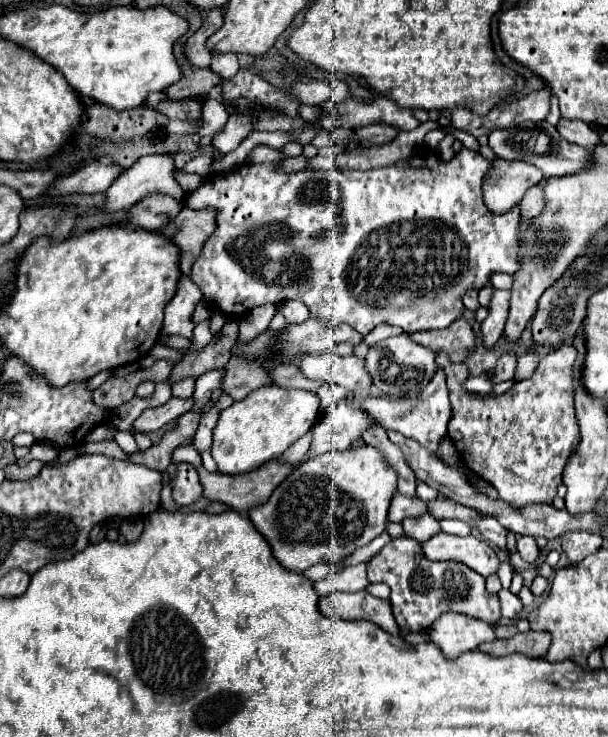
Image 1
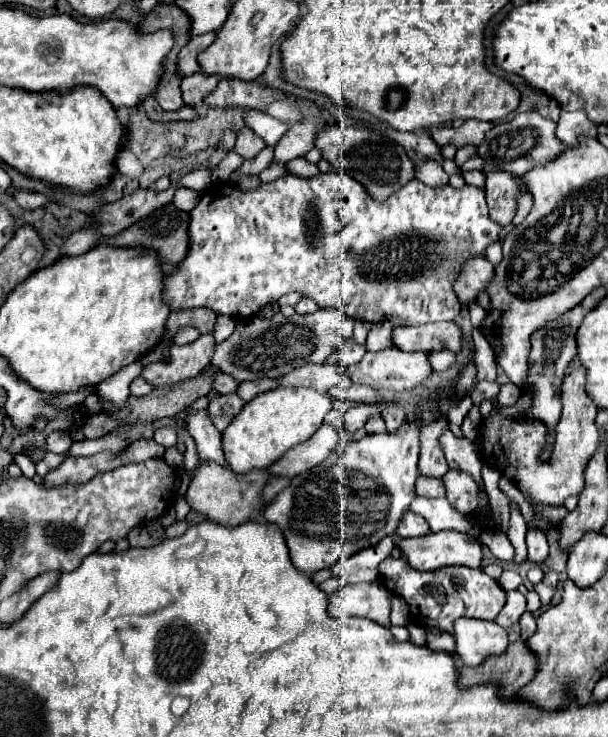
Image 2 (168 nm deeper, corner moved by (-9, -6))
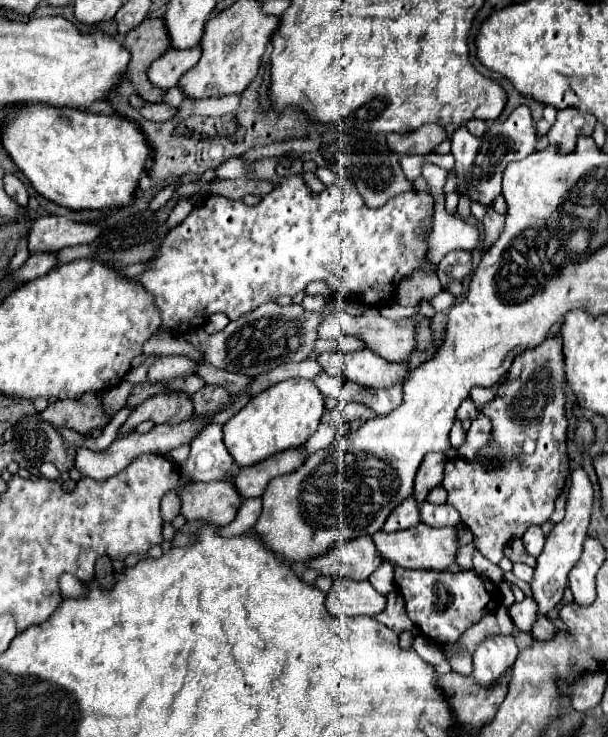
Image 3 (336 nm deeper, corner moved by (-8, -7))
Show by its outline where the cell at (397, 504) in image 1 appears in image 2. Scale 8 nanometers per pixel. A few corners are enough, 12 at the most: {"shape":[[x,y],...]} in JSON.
{"shape":[[420,498],[410,504],[432,532],[456,530],[480,536],[474,518],[446,498]]}

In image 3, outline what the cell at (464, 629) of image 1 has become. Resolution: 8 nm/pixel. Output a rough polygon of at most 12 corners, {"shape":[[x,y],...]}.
{"shape":[[491,635],[473,653],[475,681],[491,687],[513,667],[513,635]]}

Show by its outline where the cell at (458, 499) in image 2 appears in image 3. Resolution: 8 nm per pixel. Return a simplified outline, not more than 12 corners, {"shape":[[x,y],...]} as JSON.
{"shape":[[561,337],[481,413],[489,465],[447,461],[447,503],[499,563],[569,475]]}

